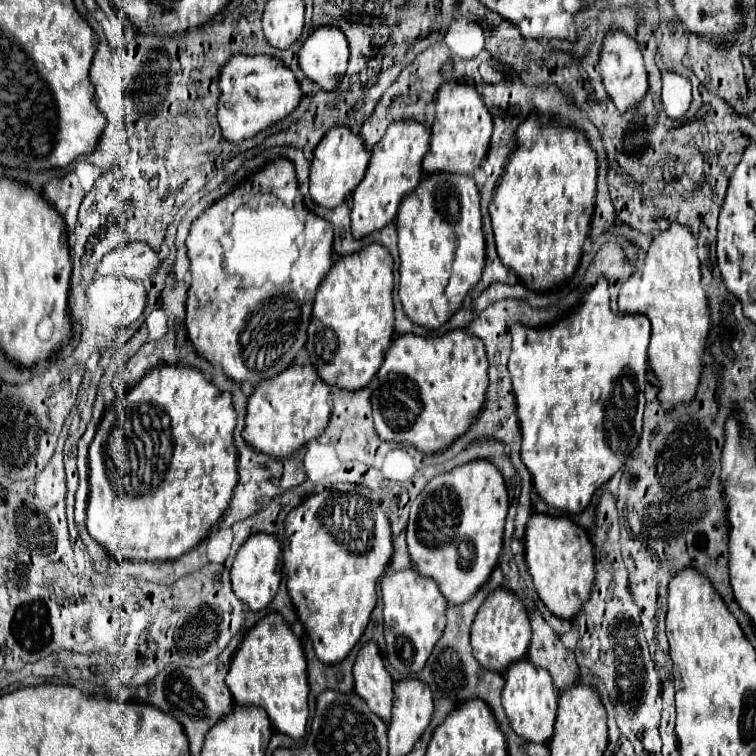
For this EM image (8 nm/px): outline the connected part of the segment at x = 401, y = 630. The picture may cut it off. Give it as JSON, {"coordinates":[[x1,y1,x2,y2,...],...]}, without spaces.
{"coordinates":[[415,567,383,577,381,589,387,659,391,667,395,667,399,673,419,673,425,667,435,643,443,635,447,601,441,595,439,585,431,577,419,575]]}

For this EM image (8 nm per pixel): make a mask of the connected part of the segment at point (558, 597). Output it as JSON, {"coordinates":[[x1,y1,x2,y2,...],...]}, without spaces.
{"coordinates":[[533,511,525,535,525,559,545,607,555,617,575,617,589,599,595,581,595,557,589,533,567,517,547,517]]}

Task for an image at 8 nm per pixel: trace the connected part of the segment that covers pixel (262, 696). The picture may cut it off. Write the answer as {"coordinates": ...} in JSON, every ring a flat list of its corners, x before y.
{"coordinates":[[279,613,265,615,245,635,239,651,235,653,227,677,227,685,233,693,235,705,263,707,271,719,271,725,291,739,303,739,309,719,309,683,307,683,307,661,299,639,293,635,289,625,281,621]]}

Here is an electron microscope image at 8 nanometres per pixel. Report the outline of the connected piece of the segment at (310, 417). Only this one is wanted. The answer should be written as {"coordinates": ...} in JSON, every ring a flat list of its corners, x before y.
{"coordinates":[[291,365,273,381,261,381,247,403,247,419,243,439,269,457,291,457,311,439,327,429,331,417,331,387,317,377,311,365]]}

